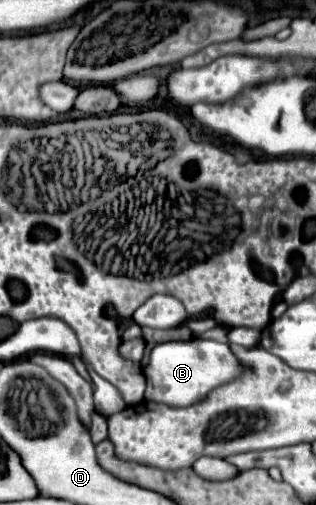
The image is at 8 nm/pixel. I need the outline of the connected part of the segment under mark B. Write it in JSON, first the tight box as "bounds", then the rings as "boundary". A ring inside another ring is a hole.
{"bounds":[144,339,242,407],"boundary":[[[190,339],[186,343],[170,341],[170,343],[156,345],[150,353],[150,365],[144,369],[144,373],[146,373],[146,383],[148,383],[146,401],[166,403],[172,407],[188,407],[188,405],[202,401],[214,387],[236,379],[242,373],[242,365],[238,363],[234,353],[230,351],[228,343],[218,343],[218,341],[210,341],[210,339]]]}

